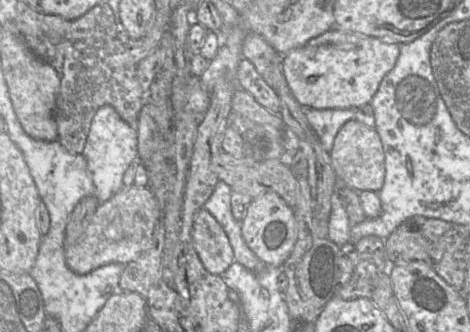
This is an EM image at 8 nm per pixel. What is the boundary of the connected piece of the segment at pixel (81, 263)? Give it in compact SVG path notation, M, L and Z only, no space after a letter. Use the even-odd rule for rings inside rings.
M135 184L123 187L111 199L101 203L83 234L65 247L68 267L79 275L110 263L127 264L151 247L160 216L160 205L149 186Z

